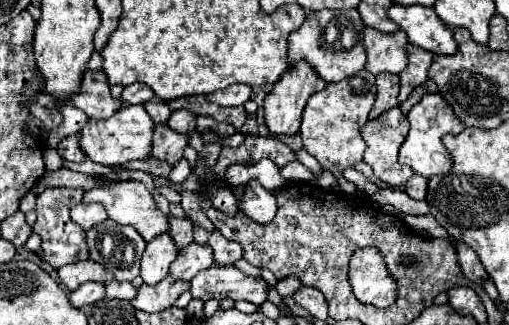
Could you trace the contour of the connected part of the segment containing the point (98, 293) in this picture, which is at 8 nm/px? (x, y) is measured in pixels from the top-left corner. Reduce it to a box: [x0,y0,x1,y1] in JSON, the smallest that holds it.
[70,282,104,308]

